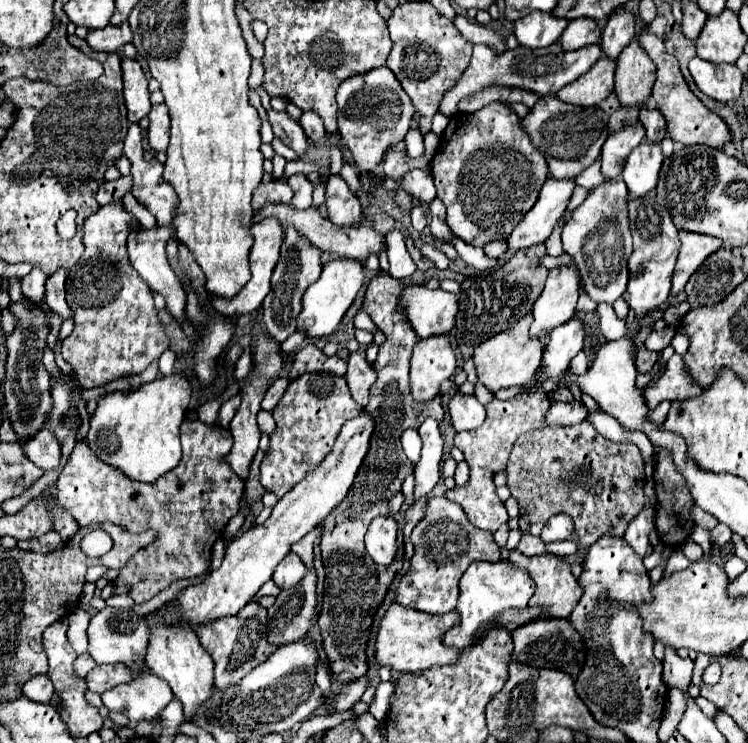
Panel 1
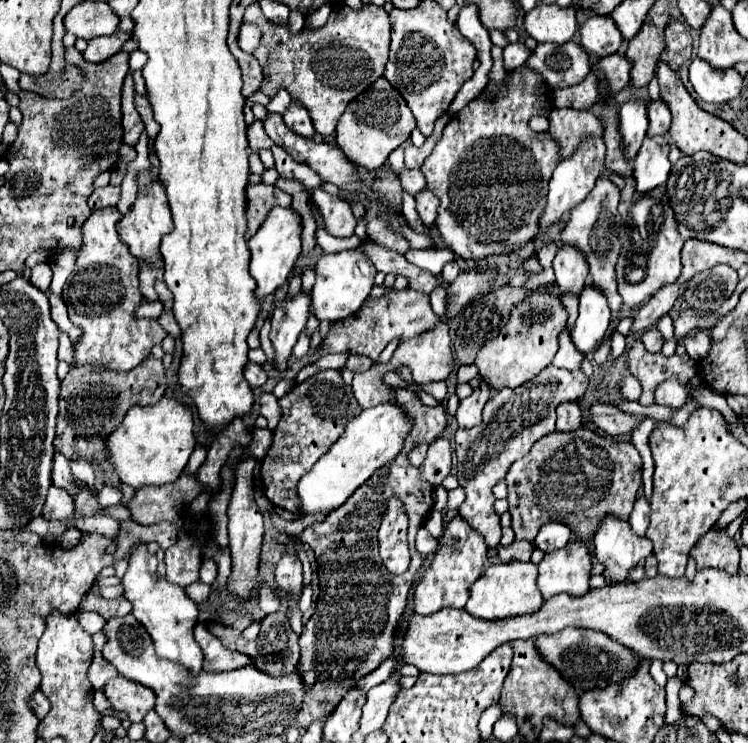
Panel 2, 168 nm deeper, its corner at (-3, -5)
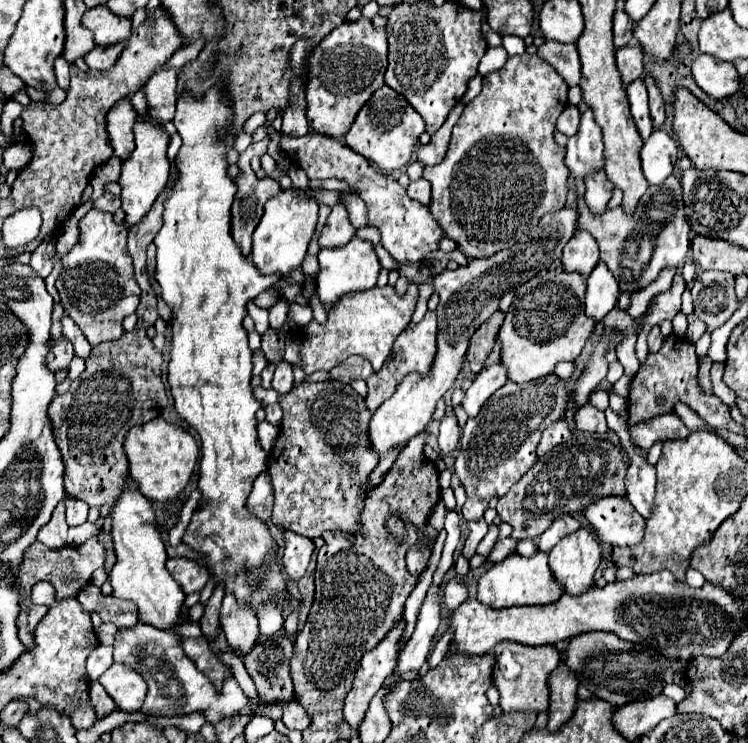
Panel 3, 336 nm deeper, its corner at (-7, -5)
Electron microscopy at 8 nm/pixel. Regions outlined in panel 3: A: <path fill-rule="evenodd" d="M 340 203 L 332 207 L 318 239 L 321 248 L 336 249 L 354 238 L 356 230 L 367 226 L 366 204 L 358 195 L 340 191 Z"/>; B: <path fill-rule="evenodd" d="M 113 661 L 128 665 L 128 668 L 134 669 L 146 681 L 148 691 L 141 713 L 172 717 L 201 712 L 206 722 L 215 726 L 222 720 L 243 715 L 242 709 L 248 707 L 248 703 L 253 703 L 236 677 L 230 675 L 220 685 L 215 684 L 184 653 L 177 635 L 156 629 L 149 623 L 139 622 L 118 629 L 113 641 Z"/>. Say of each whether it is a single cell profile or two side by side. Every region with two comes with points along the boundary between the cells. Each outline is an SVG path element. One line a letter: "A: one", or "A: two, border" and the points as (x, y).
A: two, border (339, 203), (343, 205), (349, 221), (357, 229)
B: one

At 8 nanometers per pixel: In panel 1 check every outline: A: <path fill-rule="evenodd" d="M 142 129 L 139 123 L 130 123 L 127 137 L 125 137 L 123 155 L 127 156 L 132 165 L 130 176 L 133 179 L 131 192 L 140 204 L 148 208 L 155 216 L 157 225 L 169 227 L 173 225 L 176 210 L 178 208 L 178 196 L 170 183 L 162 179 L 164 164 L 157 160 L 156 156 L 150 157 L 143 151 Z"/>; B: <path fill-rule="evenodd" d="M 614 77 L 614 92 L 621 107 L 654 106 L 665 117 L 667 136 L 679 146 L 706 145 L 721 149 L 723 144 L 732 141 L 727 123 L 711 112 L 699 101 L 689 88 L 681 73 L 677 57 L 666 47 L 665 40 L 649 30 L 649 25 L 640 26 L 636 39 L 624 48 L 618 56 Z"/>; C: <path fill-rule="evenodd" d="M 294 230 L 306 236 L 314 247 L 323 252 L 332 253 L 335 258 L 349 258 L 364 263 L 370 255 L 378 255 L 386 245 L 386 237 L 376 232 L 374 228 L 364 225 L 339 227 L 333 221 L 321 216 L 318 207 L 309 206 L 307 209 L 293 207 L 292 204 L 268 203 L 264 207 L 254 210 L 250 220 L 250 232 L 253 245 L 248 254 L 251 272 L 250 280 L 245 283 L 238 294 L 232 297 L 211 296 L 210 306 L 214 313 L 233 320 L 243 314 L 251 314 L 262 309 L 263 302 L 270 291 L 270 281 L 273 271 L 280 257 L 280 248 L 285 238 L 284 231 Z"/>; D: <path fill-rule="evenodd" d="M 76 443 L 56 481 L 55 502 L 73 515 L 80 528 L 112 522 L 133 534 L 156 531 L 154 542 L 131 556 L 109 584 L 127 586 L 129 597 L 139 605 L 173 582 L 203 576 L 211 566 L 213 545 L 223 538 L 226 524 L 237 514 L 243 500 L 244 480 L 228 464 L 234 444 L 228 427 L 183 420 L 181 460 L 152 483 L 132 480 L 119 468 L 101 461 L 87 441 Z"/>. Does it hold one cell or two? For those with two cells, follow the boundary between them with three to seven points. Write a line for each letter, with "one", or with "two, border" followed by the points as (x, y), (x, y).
A: one
B: two, border (636, 39), (640, 47), (654, 63), (656, 71), (650, 93), (650, 103)
C: two, border (250, 225), (261, 219), (274, 217), (283, 231)
D: one

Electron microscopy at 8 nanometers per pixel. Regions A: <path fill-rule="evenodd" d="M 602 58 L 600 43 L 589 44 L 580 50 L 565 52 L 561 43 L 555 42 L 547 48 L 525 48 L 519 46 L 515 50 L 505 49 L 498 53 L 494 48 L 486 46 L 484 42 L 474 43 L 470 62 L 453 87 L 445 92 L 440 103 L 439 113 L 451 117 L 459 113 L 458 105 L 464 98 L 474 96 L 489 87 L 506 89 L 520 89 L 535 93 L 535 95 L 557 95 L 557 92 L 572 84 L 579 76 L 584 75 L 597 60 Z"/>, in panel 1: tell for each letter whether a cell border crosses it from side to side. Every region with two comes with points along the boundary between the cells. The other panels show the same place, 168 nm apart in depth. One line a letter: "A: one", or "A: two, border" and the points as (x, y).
A: one

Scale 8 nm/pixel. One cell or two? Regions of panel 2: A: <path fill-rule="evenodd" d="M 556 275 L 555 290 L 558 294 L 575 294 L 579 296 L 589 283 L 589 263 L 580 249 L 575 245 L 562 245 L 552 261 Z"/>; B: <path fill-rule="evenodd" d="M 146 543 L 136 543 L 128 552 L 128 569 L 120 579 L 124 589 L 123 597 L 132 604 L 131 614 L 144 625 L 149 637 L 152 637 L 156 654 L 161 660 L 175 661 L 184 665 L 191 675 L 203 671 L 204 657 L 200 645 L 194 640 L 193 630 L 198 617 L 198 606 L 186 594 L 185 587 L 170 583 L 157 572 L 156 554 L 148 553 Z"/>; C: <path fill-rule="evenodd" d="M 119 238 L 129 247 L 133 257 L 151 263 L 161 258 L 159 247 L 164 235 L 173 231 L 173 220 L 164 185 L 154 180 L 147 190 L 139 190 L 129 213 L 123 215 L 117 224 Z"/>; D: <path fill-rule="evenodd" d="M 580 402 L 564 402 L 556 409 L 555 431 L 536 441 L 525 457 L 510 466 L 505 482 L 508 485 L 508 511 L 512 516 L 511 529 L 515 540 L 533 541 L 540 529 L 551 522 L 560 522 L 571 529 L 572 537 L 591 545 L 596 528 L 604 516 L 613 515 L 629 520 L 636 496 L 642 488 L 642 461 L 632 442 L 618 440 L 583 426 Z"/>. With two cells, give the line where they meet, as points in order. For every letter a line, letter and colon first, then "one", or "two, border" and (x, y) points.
A: one
B: one
C: one
D: two, border (583, 426), (579, 426), (569, 432), (555, 431)

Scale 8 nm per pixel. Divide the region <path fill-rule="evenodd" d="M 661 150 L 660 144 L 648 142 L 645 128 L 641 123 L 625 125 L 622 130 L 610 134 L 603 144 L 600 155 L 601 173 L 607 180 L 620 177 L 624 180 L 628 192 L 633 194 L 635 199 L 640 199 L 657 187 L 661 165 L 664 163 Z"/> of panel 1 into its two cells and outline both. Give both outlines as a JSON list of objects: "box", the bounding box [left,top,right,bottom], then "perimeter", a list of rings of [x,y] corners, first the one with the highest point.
[{"box":[600,123,646,180],"perimeter":[[[641,123],[625,125],[622,130],[610,134],[602,146],[600,155],[603,177],[607,180],[620,177],[629,153],[644,139],[646,131]]]},{"box":[620,139,664,199],"perimeter":[[[644,139],[629,153],[620,178],[635,199],[640,199],[656,189],[661,165],[664,163],[661,150],[660,144]]]}]

